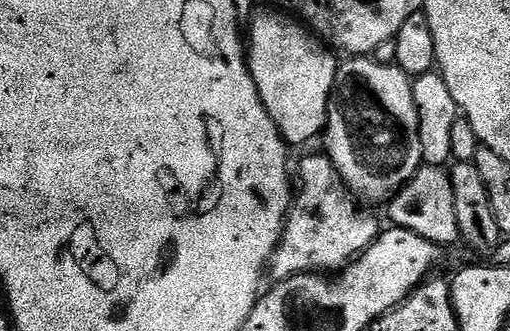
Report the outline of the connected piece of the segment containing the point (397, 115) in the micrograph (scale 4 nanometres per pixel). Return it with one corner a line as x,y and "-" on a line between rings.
366,55
363,57
350,57
338,64
335,83
333,84
333,100
329,102
329,122
325,125
323,142
325,141
324,152
333,161
333,166
339,171
339,175
345,181
345,186
349,188
354,198
361,203
370,201
371,204
377,205
380,201
382,203
392,201
393,196
417,174
418,169
422,168
423,158
421,156
421,140
419,139
419,111
417,110
415,95
413,94
413,81
397,64
388,63
389,65
384,65
381,61
373,60
377,59

